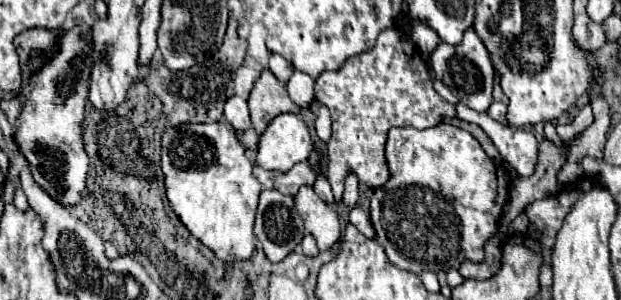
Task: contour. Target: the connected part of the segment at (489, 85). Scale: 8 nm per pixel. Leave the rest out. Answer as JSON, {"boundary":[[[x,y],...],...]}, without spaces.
{"boundary":[[[474,27],[464,31],[464,39],[458,45],[440,43],[436,47],[436,51],[430,55],[430,67],[436,75],[436,79],[442,81],[458,97],[458,101],[462,105],[466,105],[474,111],[480,111],[480,113],[484,113],[490,107],[492,89],[496,83],[496,69],[492,65],[486,45],[482,43],[482,39],[474,31]]]}

